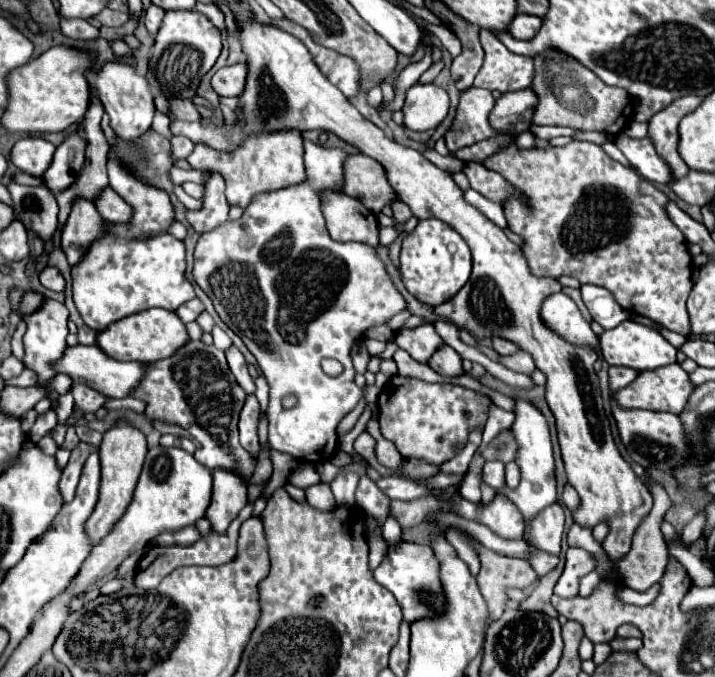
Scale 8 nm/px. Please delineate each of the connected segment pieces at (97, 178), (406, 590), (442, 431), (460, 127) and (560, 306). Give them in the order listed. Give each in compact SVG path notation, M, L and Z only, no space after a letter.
M93 94L91 106L89 106L89 110L87 110L83 122L81 122L79 128L77 128L77 132L83 132L83 138L87 140L87 164L85 164L83 172L79 174L79 178L75 180L75 184L71 184L71 188L63 190L63 192L56 197L59 207L58 221L60 224L67 222L69 212L71 212L71 206L73 206L73 202L75 202L77 198L85 198L85 200L89 200L89 202L95 202L95 200L101 196L101 192L109 186L109 178L107 178L107 152L109 152L109 142L107 142L107 138L103 136L103 130L101 130L101 126L99 126L101 116L103 116L103 106L101 106L99 98Z
M401 542L399 546L389 548L387 558L373 572L373 576L397 598L397 604L403 610L403 618L409 624L423 618L437 618L447 610L447 598L443 586L439 586L439 560L429 546Z
M391 378L379 394L379 426L387 440L397 444L401 456L425 458L443 464L465 446L469 430L483 428L491 400L469 388L453 384L427 384L417 378Z
M471 88L471 92L461 94L453 128L445 134L445 142L451 152L503 134L489 124L493 104L495 98L483 88Z
M563 292L549 296L541 308L543 322L553 328L561 338L573 344L597 344L597 336L593 334L589 322L581 316L577 304L565 296Z

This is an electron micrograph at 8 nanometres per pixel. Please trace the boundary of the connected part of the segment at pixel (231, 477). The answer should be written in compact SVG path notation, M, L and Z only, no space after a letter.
M213 472L213 500L205 514L213 532L223 534L227 530L237 512L245 506L245 496L247 488L241 476L235 476L235 472Z

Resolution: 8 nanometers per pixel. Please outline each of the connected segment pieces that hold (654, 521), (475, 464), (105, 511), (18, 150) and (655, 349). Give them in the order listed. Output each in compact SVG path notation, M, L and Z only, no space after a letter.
M653 480L653 498L655 498L655 504L653 504L653 510L643 518L643 522L639 524L639 528L635 530L633 534L633 544L631 544L631 550L615 564L615 570L617 570L617 576L619 580L629 586L629 588L644 592L651 588L655 582L659 582L663 572L665 572L665 566L667 566L667 544L665 544L665 538L659 530L659 524L663 522L663 514L673 506L671 498L665 493L665 490L660 482Z
M479 450L475 452L471 464L469 464L469 470L467 470L467 476L465 476L465 482L459 490L459 494L469 500L469 502L481 502L481 472L483 472L483 456L479 454Z
M117 420L113 428L109 428L103 434L99 454L101 454L101 494L99 494L99 504L91 520L87 522L87 534L91 536L91 540L95 540L95 544L113 528L115 520L123 516L123 512L127 510L127 504L131 502L131 496L133 496L135 484L141 474L141 466L147 454L145 434L133 428L127 420Z
M29 136L17 140L17 144L11 150L11 162L33 176L43 176L53 160L55 146L39 136Z
M625 322L623 328L617 326L613 330L605 330L599 336L599 344L601 344L601 354L603 360L609 366L627 366L633 368L637 372L645 372L645 370L655 370L659 366L667 366L675 362L675 354L677 350L655 330L645 328L641 324L633 324L633 322Z

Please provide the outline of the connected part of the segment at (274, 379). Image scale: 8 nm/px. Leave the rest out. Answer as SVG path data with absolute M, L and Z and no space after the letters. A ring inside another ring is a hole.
M307 140L307 182L283 188L281 192L267 192L257 196L239 220L225 222L207 234L201 234L193 260L195 282L211 298L219 318L243 340L243 344L255 356L259 370L271 386L267 408L271 448L287 452L293 458L297 456L297 460L311 460L313 464L321 462L325 454L335 454L335 428L339 420L357 406L363 394L363 390L353 382L355 368L349 356L353 344L363 338L367 328L385 324L385 320L405 308L405 300L395 290L383 262L375 254L375 248L355 242L335 242L325 228L319 192L327 188L341 192L345 158L347 154L343 150L323 148ZM325 358L339 360L345 366L345 372L337 378L327 376L321 370L321 360ZM287 394L295 394L299 398L299 404L291 410L281 406L281 400Z

